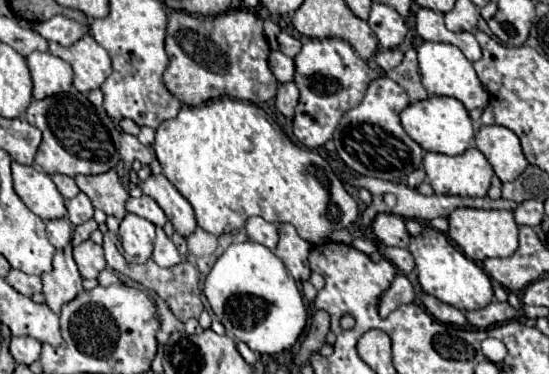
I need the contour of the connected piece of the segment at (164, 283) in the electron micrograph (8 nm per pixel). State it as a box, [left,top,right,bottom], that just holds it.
[103,232,203,322]

